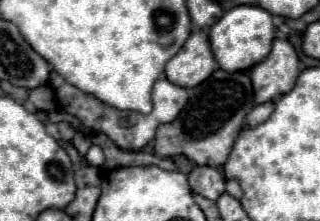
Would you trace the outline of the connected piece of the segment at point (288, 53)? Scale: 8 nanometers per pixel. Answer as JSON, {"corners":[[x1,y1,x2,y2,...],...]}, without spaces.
{"corners":[[277,38,273,42,271,54,251,68,255,102,263,104,287,94,299,74,299,56,289,40]]}

